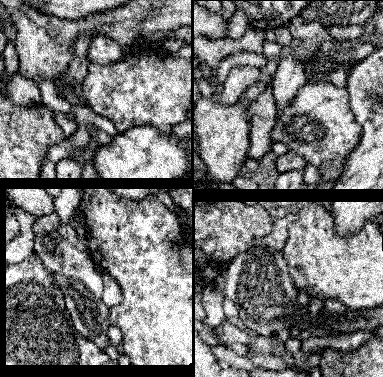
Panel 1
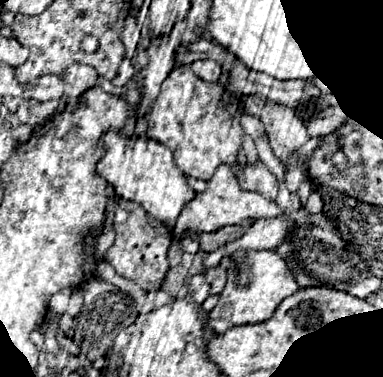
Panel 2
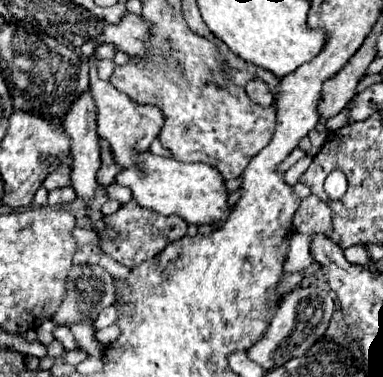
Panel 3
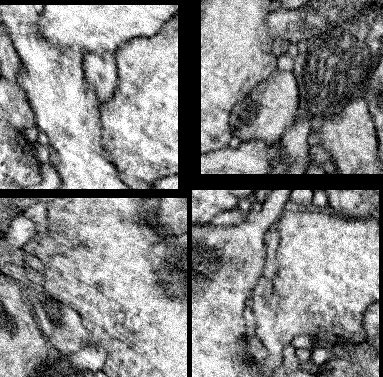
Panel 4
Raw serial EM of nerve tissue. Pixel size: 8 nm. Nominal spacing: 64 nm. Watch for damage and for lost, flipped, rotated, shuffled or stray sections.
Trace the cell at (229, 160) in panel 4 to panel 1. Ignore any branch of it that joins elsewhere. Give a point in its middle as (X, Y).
(143, 160)

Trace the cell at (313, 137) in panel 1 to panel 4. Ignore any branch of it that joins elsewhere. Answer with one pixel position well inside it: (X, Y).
(351, 136)

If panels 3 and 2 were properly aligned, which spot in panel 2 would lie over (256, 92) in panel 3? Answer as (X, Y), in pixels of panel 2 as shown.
(211, 69)

